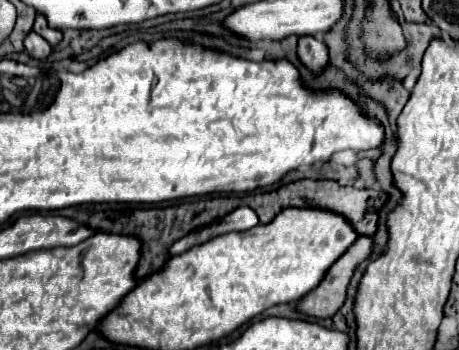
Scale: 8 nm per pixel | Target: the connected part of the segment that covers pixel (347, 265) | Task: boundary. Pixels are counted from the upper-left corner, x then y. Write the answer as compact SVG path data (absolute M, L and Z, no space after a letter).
M358 236L356 242L344 252L344 256L340 256L332 264L322 282L298 302L296 310L314 318L334 316L346 300L346 288L356 264L366 260L370 252L372 252L372 240L368 236Z

